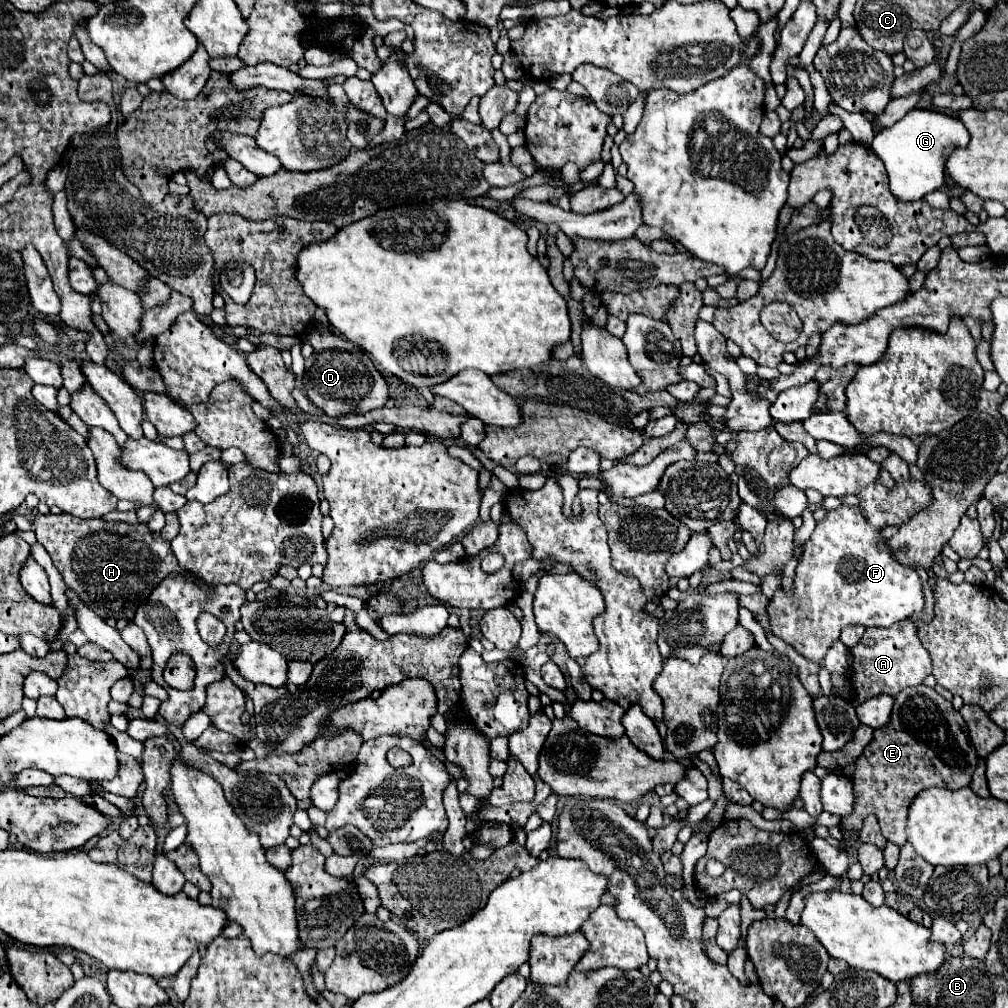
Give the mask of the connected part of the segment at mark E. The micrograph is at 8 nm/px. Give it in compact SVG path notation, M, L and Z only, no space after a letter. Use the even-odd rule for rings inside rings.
M916 685L916 687L908 687L908 689L900 691L898 695L894 695L894 707L892 707L890 721L884 727L874 731L872 743L868 743L868 747L864 747L862 755L856 759L854 765L856 765L856 769L854 769L852 781L854 781L856 805L854 805L852 815L842 819L842 827L848 833L852 833L852 837L848 839L848 847L858 841L856 833L860 831L862 819L868 813L876 815L876 819L880 821L882 835L890 843L904 847L904 843L906 843L906 813L908 813L908 805L912 803L912 799L928 787L942 787L942 785L948 789L968 787L970 777L978 765L978 755L976 755L972 741L968 739L966 721L952 707L952 703L946 701L944 697L940 697L934 689L930 689L926 685Z

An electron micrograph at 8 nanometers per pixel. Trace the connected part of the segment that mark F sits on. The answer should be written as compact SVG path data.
M840 505L826 513L822 521L816 523L812 537L806 543L802 553L802 563L796 567L792 593L786 593L782 587L776 589L774 597L768 601L766 613L770 619L770 629L776 637L792 645L798 653L802 653L810 661L822 661L826 651L838 641L842 627L846 625L864 625L864 627L890 627L912 613L920 613L924 607L922 583L912 567L900 565L878 529L868 527L864 517L860 515L860 507Z

